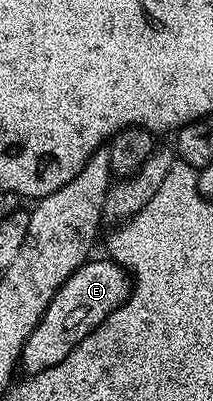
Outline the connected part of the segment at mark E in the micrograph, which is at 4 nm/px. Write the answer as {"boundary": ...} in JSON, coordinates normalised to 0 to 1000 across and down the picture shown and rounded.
{"boundary":[[[427,643],[399,658],[376,661],[310,696],[300,713],[263,723],[169,823],[131,833],[131,853],[113,853],[103,875],[99,915],[127,918],[117,925],[155,933],[300,903],[300,893],[319,893],[347,860],[376,855],[418,828],[451,823],[451,813],[469,813],[469,803],[488,803],[488,793],[526,783],[526,773],[559,768],[606,743],[615,716],[620,698],[596,671],[563,658],[540,658],[512,643],[484,643],[484,648]]]}

